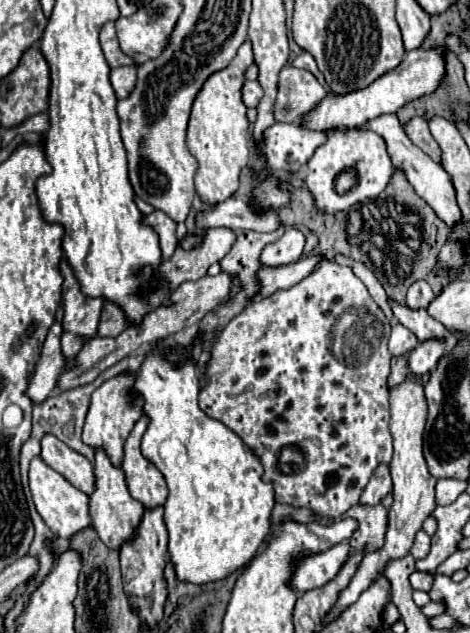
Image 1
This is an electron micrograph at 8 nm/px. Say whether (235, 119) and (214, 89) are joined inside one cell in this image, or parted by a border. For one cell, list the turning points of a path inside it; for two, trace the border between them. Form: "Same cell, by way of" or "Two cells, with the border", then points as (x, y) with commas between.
Same cell, by way of (218, 107)

